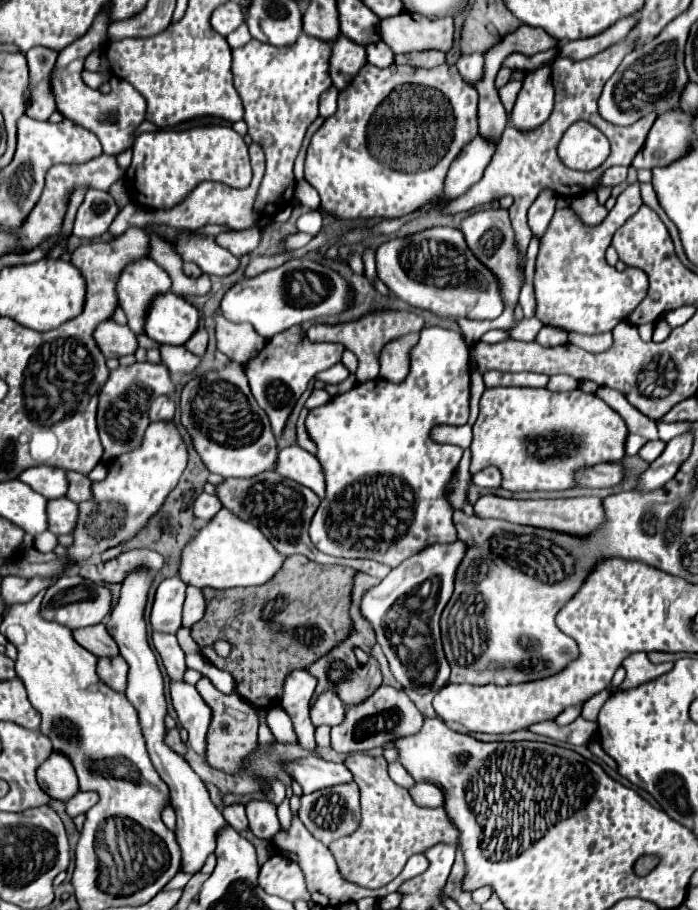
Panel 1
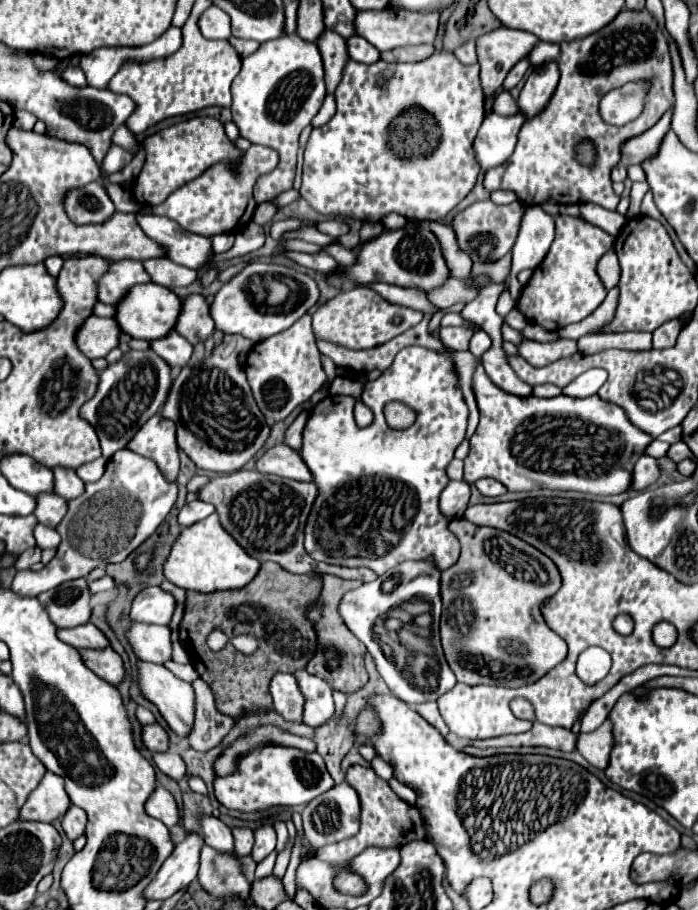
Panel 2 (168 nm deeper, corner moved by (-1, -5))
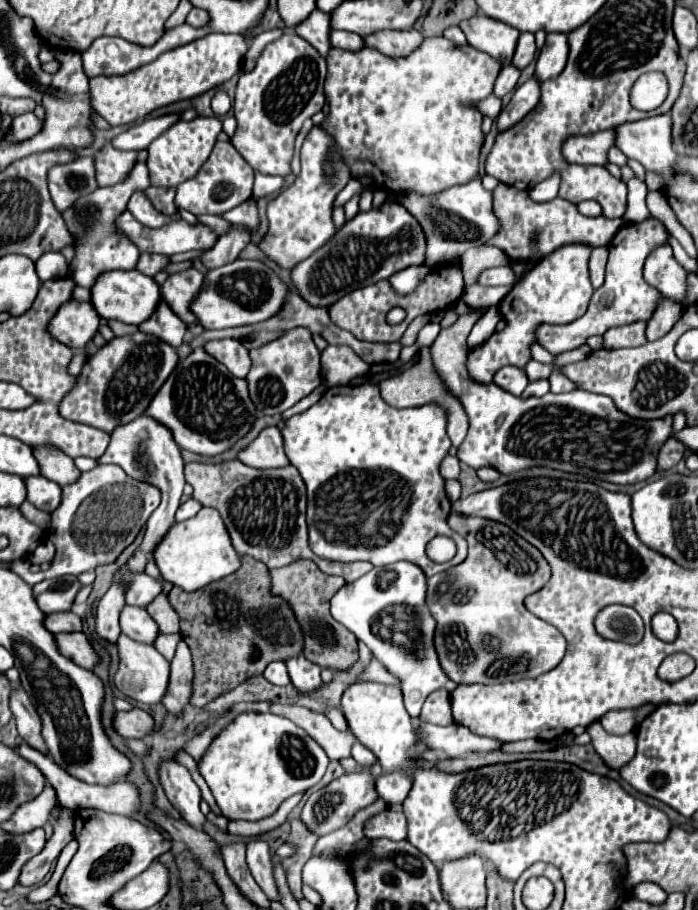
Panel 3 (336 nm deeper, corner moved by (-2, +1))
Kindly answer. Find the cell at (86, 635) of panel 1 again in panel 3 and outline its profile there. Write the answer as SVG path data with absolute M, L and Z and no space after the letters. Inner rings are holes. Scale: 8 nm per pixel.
M74 612L50 614L50 616L46 616L44 626L52 634L60 634L60 632L82 632L82 620Z

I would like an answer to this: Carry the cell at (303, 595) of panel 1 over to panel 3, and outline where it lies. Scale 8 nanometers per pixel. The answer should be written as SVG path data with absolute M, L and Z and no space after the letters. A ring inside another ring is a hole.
M242 556L240 570L228 578L196 592L172 588L168 600L180 616L180 634L194 658L192 706L204 708L248 678L260 676L270 662L286 662L304 650L304 634L292 606L272 594L266 564L250 556ZM254 650L260 650L258 658L254 658Z

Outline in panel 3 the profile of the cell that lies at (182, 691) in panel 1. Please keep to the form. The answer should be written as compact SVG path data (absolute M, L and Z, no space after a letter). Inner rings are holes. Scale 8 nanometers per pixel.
M120 634L120 638L118 638L118 652L120 652L120 668L114 676L116 688L138 702L162 704L166 686L170 682L170 662L154 646L134 642L124 634Z

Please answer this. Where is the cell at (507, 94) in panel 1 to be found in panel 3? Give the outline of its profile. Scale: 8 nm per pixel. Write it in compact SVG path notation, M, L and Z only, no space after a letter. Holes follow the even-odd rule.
M492 94L492 96L488 96L486 100L478 102L478 110L480 110L482 114L488 114L490 118L496 118L496 114L502 110L502 100Z

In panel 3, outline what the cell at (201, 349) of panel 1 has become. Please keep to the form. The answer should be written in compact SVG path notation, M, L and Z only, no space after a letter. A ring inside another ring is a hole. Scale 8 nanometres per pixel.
M190 268L170 276L162 284L162 296L166 298L174 314L178 314L178 318L182 318L182 322L186 324L198 322L198 318L190 314L190 302L194 302L194 294L202 290L202 282L204 282L204 274L196 268Z

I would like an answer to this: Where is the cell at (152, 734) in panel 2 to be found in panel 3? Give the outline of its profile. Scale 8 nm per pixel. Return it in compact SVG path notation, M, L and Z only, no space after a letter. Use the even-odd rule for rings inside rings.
M134 708L130 712L116 712L116 720L114 720L116 730L124 736L124 738L150 738L150 734L154 732L154 718L140 708Z

